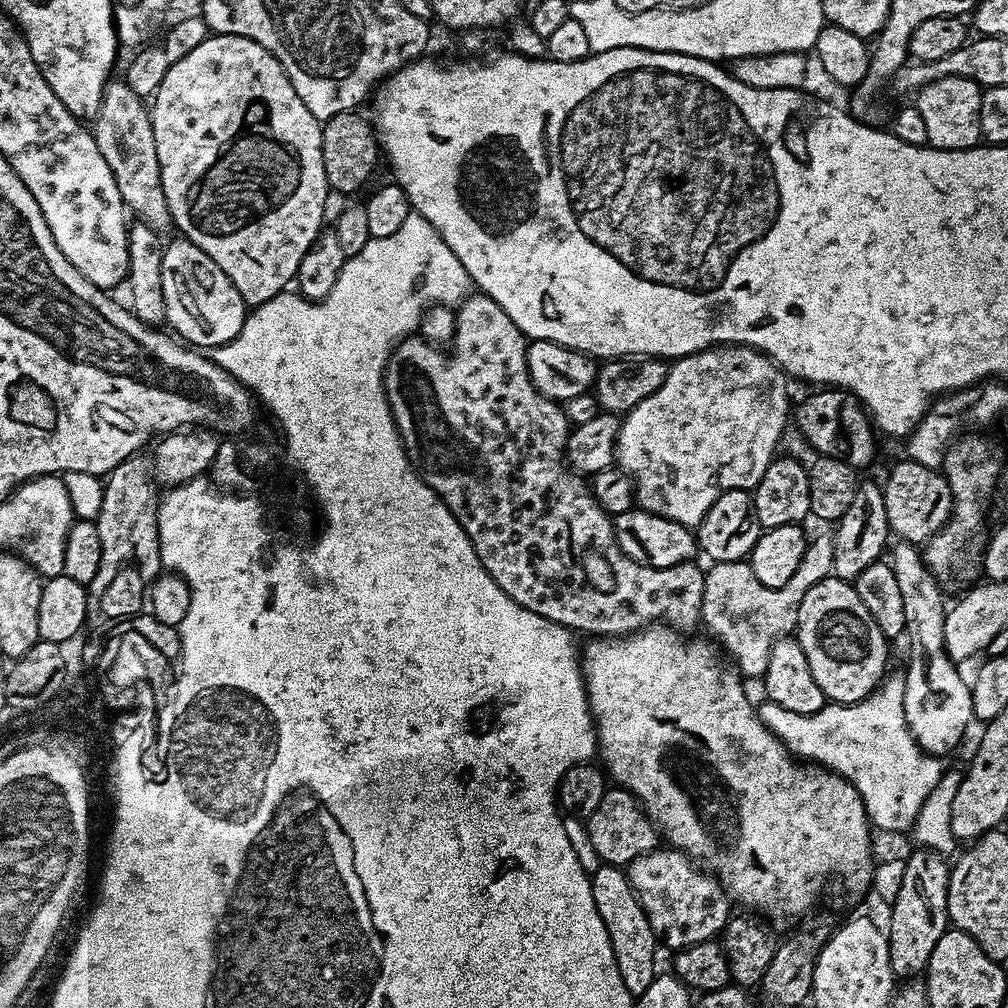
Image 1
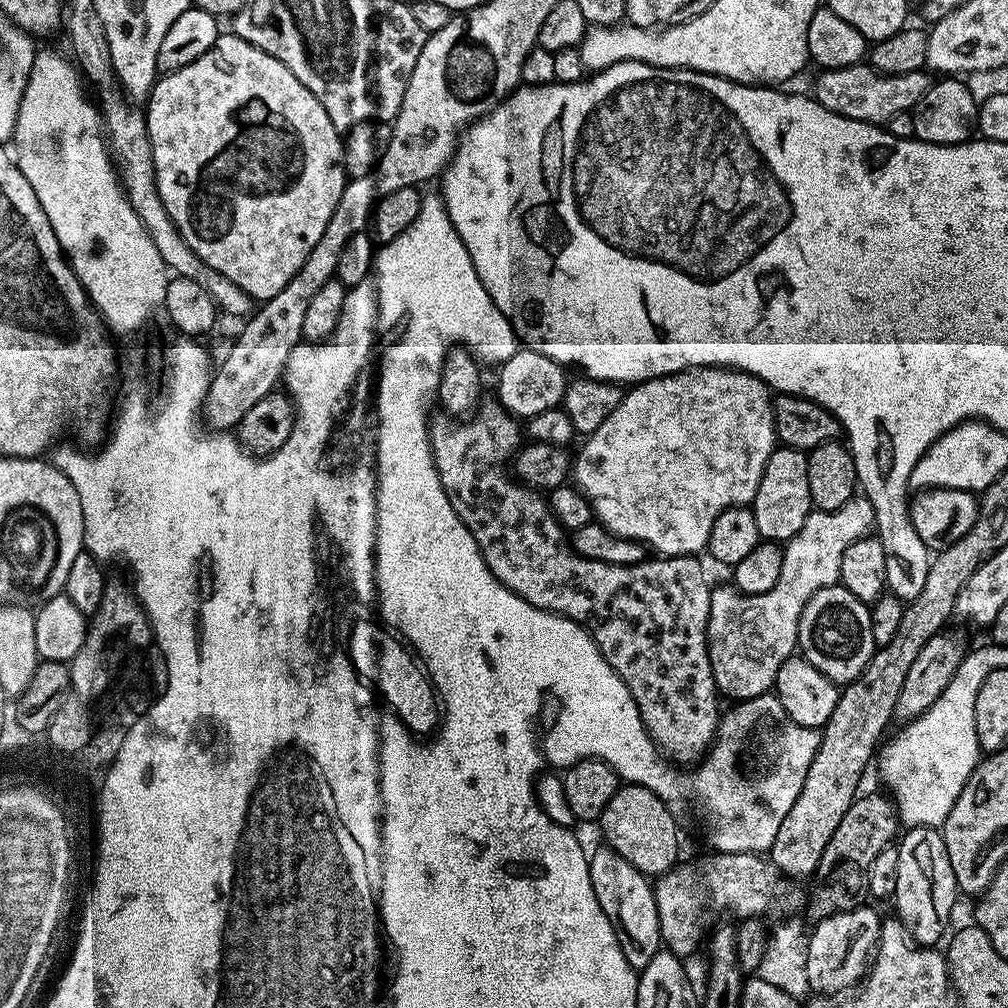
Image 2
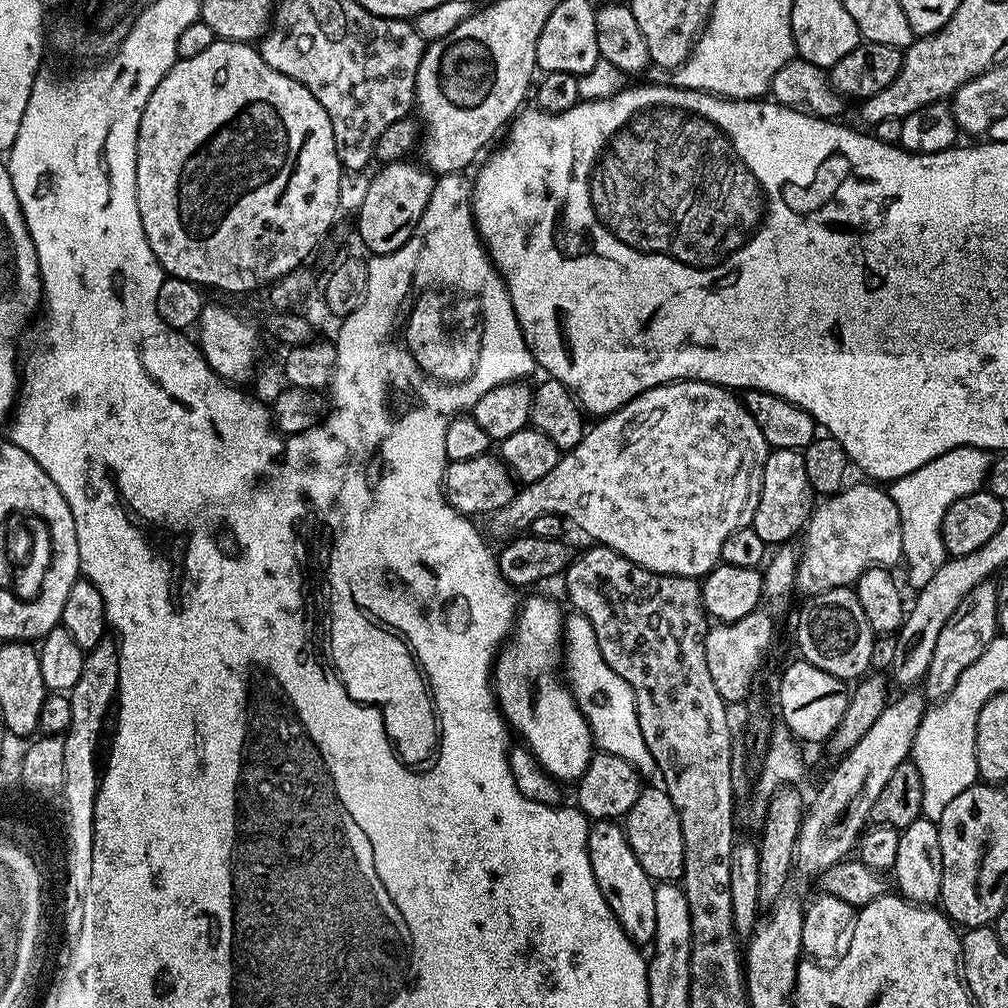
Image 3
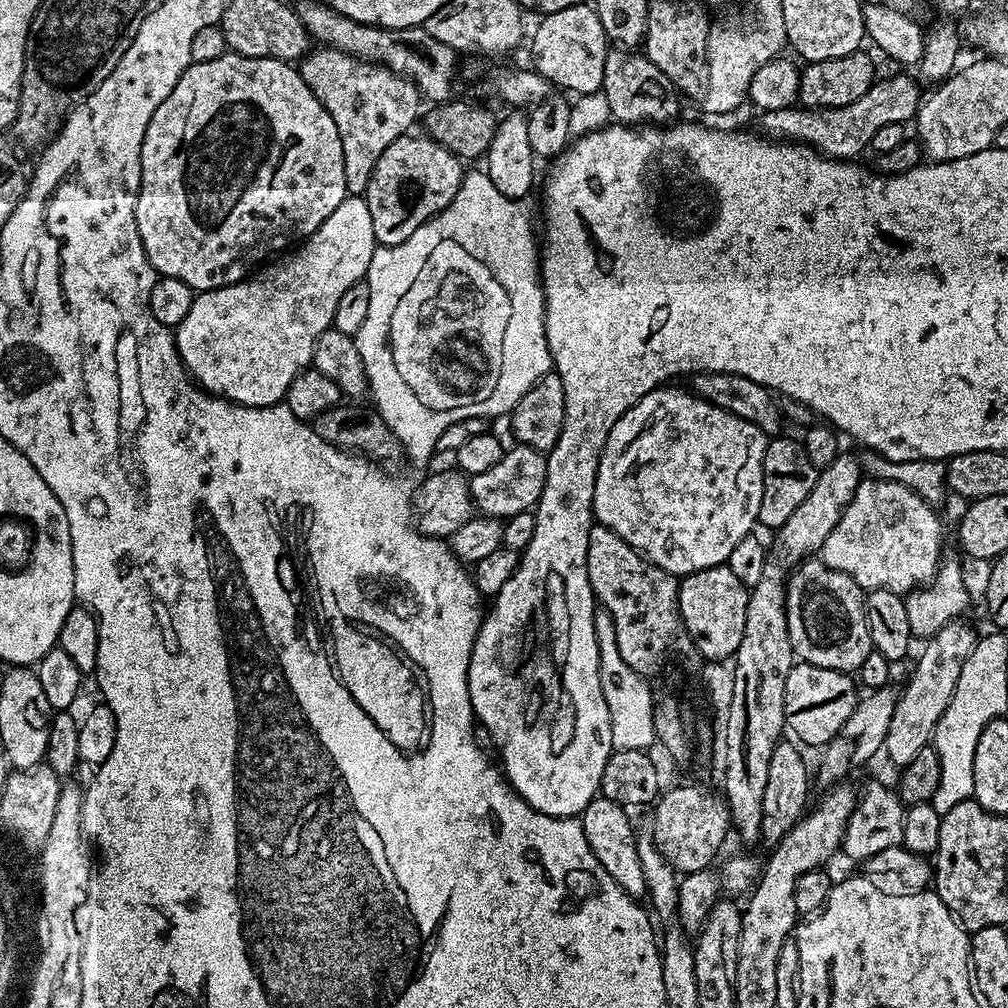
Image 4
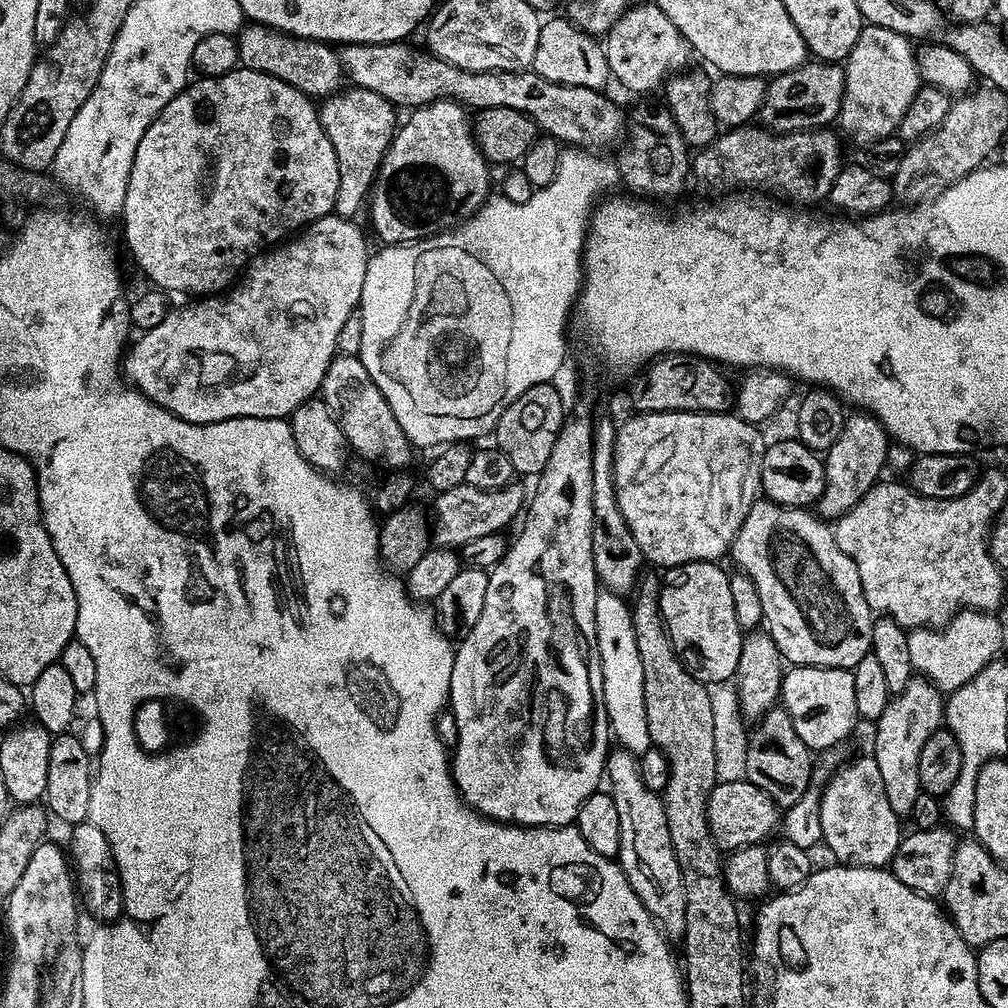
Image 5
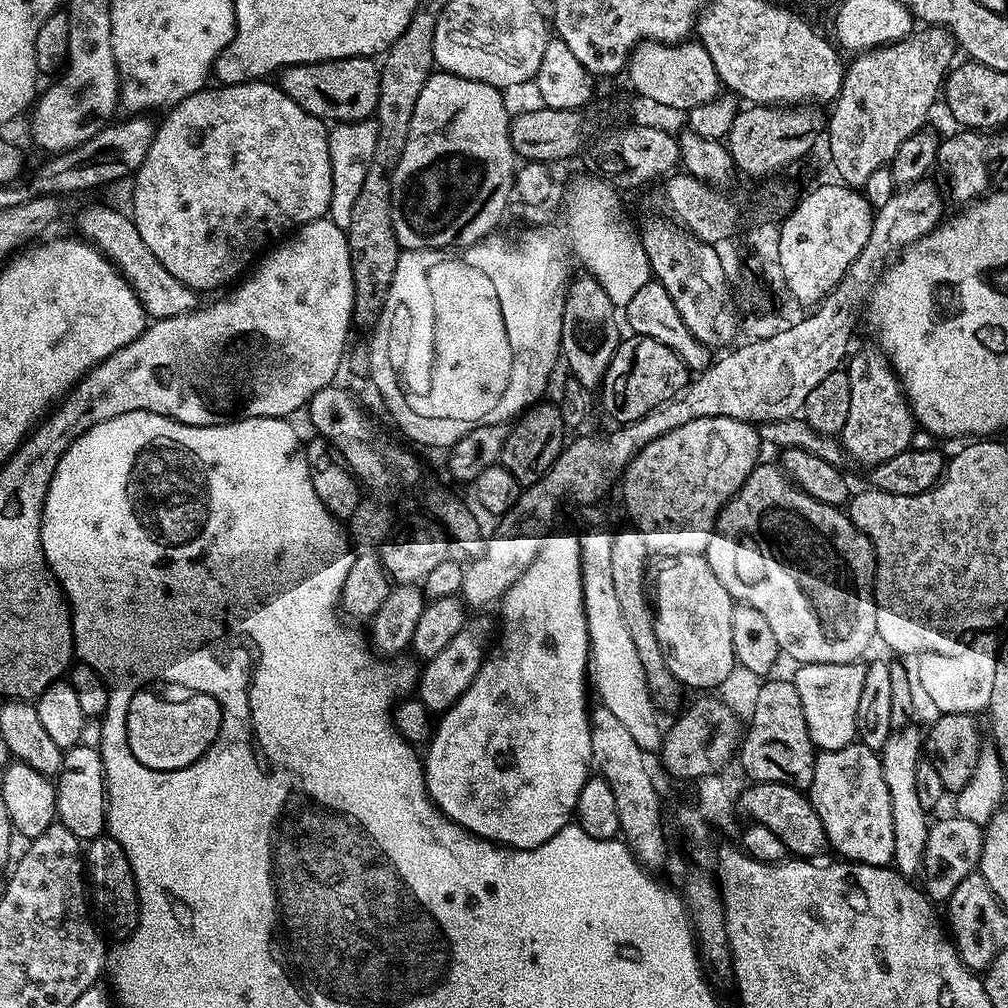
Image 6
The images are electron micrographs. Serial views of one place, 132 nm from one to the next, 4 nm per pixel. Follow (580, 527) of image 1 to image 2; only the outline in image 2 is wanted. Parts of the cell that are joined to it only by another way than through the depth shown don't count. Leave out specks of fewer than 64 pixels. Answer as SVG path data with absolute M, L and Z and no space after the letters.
M496 398L485 399L475 413L463 422L447 414L439 415L433 415L428 421L428 437L432 447L432 457L438 470L438 478L450 498L450 506L454 506L458 518L462 518L462 522L466 526L466 530L470 530L472 542L478 546L480 551L480 559L486 562L488 571L496 579L496 583L542 610L570 618L576 624L581 624L585 631L591 634L596 645L600 647L600 653L606 658L606 662L610 662L610 666L622 678L622 682L626 682L626 686L640 711L640 717L644 723L643 728L647 730L648 736L658 749L659 755L667 758L676 766L692 763L692 765L695 765L703 760L708 749L712 746L712 741L716 738L716 729L720 726L722 712L721 709L716 709L718 691L707 650L707 622L710 618L712 588L710 583L708 584L707 578L704 577L704 568L699 564L699 559L696 556L685 556L682 562L660 562L664 564L645 562L643 564L626 565L607 564L601 560L582 558L572 551L566 529L556 520L556 516L549 508L549 501L539 491L517 482L510 471L510 465L522 447L522 441L520 441L520 432L522 436L521 421L508 413Z

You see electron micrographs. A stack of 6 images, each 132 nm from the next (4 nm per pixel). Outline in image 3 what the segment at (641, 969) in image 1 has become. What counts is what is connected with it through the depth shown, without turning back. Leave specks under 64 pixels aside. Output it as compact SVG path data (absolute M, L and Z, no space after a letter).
M616 820L591 821L588 825L588 857L590 870L594 870L594 882L598 882L598 890L602 890L602 898L606 898L622 930L626 930L626 934L636 945L651 945L656 939L658 922L654 910L656 884L646 874L646 870L642 870L642 862L638 862L634 850L630 850L623 823Z

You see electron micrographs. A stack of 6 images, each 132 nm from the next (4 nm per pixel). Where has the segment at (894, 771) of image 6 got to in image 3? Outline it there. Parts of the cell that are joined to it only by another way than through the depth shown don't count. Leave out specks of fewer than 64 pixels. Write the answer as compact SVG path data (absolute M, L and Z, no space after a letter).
M985 582L974 586L949 616L949 620L942 628L938 636L938 642L934 648L933 657L930 659L928 672L922 679L922 692L929 701L939 702L948 695L958 682L962 670L986 650L986 646L997 635L996 631L996 584Z

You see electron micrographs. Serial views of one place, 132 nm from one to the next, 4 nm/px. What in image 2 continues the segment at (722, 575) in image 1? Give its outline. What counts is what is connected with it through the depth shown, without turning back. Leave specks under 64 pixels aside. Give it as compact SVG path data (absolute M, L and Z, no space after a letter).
M855 496L836 511L813 512L806 518L795 538L787 541L788 568L779 575L774 588L760 595L747 595L733 585L712 588L710 618L707 622L707 650L717 691L739 702L769 693L775 685L782 662L795 653L799 645L798 626L802 610L820 589L839 583L842 556L849 546L869 535L875 527L873 507L865 496Z

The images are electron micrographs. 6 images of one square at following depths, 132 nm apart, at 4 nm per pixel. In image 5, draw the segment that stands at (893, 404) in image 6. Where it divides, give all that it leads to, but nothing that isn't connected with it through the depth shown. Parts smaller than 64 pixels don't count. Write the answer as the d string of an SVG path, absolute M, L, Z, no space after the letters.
M860 410L857 416L849 415L844 421L838 442L823 453L826 470L826 486L814 508L825 521L835 522L845 516L859 500L881 479L880 471L887 465L887 450L890 445L888 431L875 416Z

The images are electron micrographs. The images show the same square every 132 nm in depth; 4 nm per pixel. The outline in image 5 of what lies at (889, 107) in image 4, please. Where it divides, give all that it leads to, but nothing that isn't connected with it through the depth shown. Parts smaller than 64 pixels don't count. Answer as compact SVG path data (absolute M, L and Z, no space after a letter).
M763 126L729 128L691 157L690 172L695 179L697 176L705 180L712 188L736 188L739 184L748 188L773 188L789 196L793 205L812 206L815 200L823 201L827 197L842 167L841 137L828 131L832 130L822 127L810 128L806 132L773 134Z

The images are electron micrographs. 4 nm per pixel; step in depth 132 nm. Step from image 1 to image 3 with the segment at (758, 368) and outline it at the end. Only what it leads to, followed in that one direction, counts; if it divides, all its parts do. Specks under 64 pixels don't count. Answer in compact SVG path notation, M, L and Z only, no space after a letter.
M676 380L672 384L654 386L642 394L638 394L630 402L626 402L617 412L597 419L596 424L585 431L582 442L574 446L574 450L563 453L554 470L538 482L523 485L516 493L510 504L498 509L489 515L488 528L496 538L505 539L509 534L518 534L526 528L543 519L546 514L558 515L565 521L577 524L586 535L597 545L605 548L613 548L618 554L622 554L630 562L642 566L651 572L657 572L663 576L690 576L703 578L721 563L720 551L722 542L734 534L734 530L749 527L754 518L754 510L758 510L758 498L762 490L762 474L764 463L770 451L766 438L762 438L762 430L758 430L758 422L750 418L743 399L735 391L723 388L721 384L711 384L701 380Z

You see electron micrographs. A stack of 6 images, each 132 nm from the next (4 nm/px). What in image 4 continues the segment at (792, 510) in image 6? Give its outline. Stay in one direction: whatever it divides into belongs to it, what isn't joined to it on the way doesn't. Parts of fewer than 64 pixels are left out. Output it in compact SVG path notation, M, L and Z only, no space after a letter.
M819 558L799 564L788 578L786 610L792 651L803 663L855 673L873 652L864 613L865 593L846 574L828 568Z

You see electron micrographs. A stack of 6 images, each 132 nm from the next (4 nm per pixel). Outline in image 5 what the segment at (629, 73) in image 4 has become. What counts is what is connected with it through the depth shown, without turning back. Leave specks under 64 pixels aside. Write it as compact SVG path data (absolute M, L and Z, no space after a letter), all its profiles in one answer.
M667 110L646 117L644 124L645 128L636 128L633 132L631 129L627 133L628 152L618 156L623 187L628 187L625 189L629 193L640 198L651 198L656 202L672 200L690 180L690 145L682 138L672 113Z

